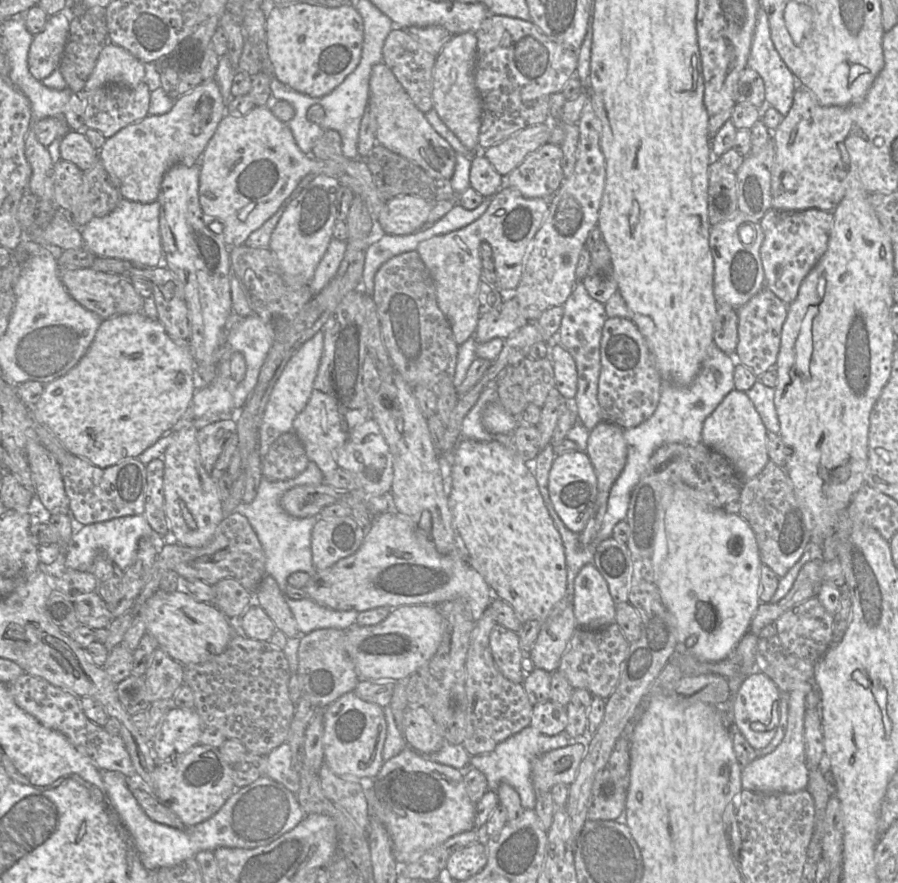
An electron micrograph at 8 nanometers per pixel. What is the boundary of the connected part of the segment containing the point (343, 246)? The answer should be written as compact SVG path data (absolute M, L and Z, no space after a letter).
M332 238L309 283L313 297L334 278L347 249L347 242Z

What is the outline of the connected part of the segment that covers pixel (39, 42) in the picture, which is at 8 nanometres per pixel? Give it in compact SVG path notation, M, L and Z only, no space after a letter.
M59 12L48 17L42 32L35 35L28 52L28 69L39 81L55 71L68 40L70 15Z

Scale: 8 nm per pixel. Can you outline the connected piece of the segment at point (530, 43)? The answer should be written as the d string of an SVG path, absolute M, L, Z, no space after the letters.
M489 14L476 30L477 59L475 84L482 100L482 123L479 133L479 149L486 150L519 131L549 120L549 101L553 94L561 92L573 76L578 63L578 51L563 46L544 33L531 21Z

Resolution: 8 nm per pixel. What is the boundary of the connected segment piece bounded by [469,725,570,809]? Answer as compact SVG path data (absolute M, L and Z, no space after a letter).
M529 725L518 733L508 737L506 740L498 743L493 751L471 756L469 765L485 775L488 790L497 791L501 783L508 783L519 794L523 808L534 809L538 794L533 787L531 779L533 760L546 752L566 746L570 746L566 732L563 731L557 735L550 736L540 733Z

